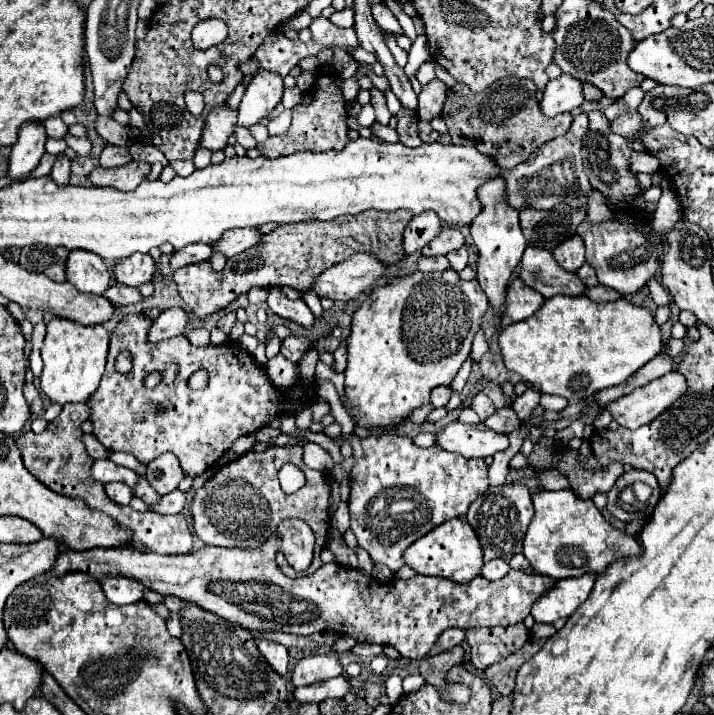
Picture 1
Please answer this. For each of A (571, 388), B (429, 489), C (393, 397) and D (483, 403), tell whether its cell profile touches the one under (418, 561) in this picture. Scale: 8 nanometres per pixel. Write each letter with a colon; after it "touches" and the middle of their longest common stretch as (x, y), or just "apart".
A: apart
B: touches (426, 533)
C: apart
D: apart

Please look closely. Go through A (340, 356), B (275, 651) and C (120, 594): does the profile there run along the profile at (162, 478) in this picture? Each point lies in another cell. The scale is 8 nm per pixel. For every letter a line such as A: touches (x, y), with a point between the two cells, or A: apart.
A: apart
B: apart
C: apart

